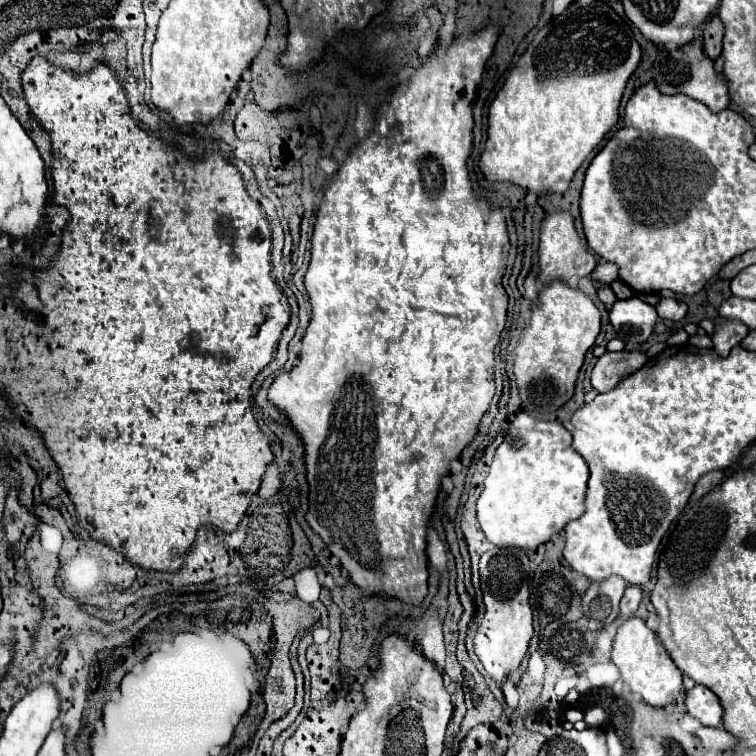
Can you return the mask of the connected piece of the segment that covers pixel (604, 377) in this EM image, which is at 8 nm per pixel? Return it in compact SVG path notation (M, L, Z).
M606 352L598 358L592 370L592 388L608 392L626 376L640 370L646 362L648 358L642 352Z

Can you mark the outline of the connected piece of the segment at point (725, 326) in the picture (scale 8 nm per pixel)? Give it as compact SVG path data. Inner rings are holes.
M718 318L716 332L712 334L714 350L726 358L730 354L730 350L744 340L746 334L748 334L748 328L744 328L744 324L736 322L736 320L720 320Z

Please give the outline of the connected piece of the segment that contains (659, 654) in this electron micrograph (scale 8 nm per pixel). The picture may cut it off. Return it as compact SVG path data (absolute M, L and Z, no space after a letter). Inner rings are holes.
M630 618L618 628L612 648L612 662L618 666L620 676L630 686L630 690L640 694L650 706L664 708L672 704L682 692L682 672L676 668L666 648L656 640L656 634L640 618Z

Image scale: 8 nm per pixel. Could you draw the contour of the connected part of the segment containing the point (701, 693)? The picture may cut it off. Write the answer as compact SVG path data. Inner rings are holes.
M694 686L686 692L686 710L700 724L722 728L722 704L716 698L716 694L706 686Z

